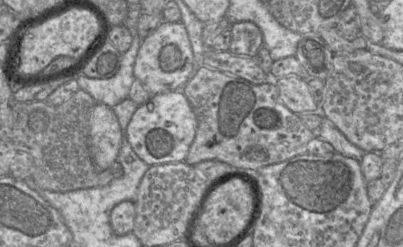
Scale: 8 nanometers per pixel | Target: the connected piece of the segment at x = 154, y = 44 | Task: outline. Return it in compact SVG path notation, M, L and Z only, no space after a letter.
M163 21L158 28L144 38L139 47L133 73L152 94L181 90L195 72L195 58L187 30L183 23Z

